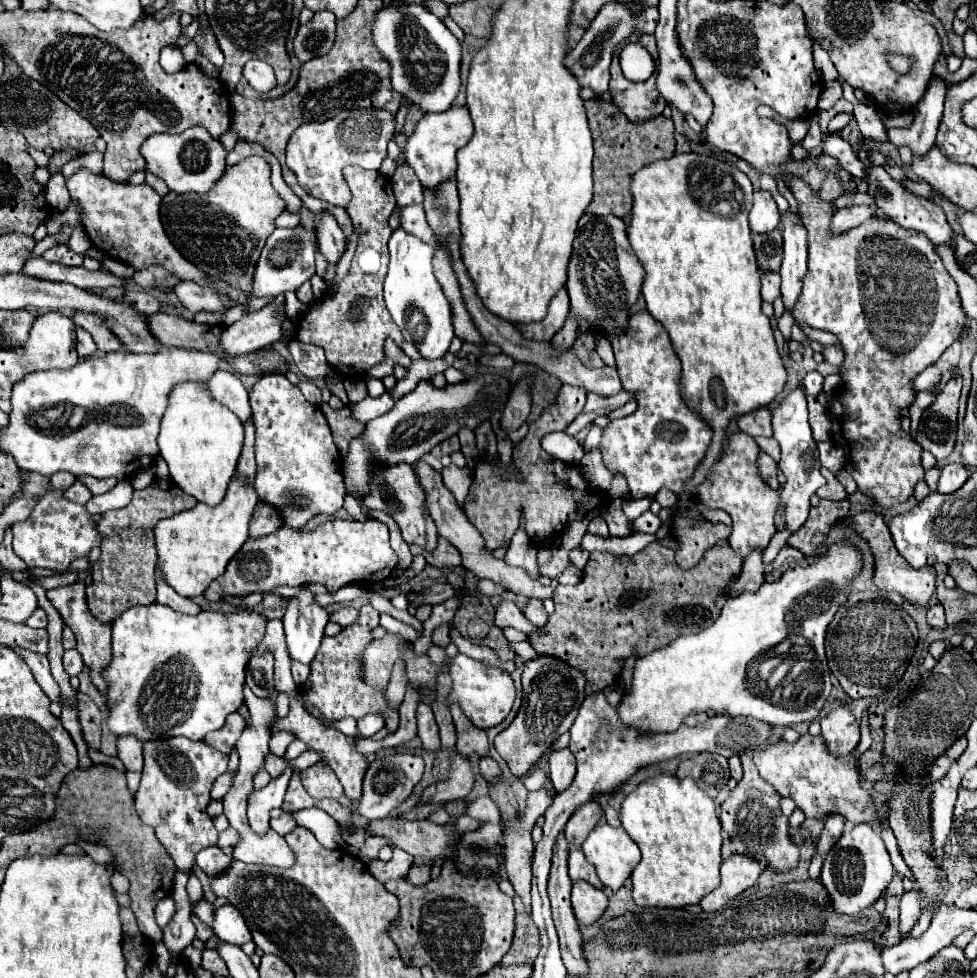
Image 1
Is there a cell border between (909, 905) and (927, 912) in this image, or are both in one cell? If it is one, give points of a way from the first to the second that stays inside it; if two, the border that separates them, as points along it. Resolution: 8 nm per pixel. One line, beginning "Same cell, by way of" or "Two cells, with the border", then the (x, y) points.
Two cells, with the border (909, 934), (914, 928), (914, 926), (917, 924), (922, 914), (922, 908)

